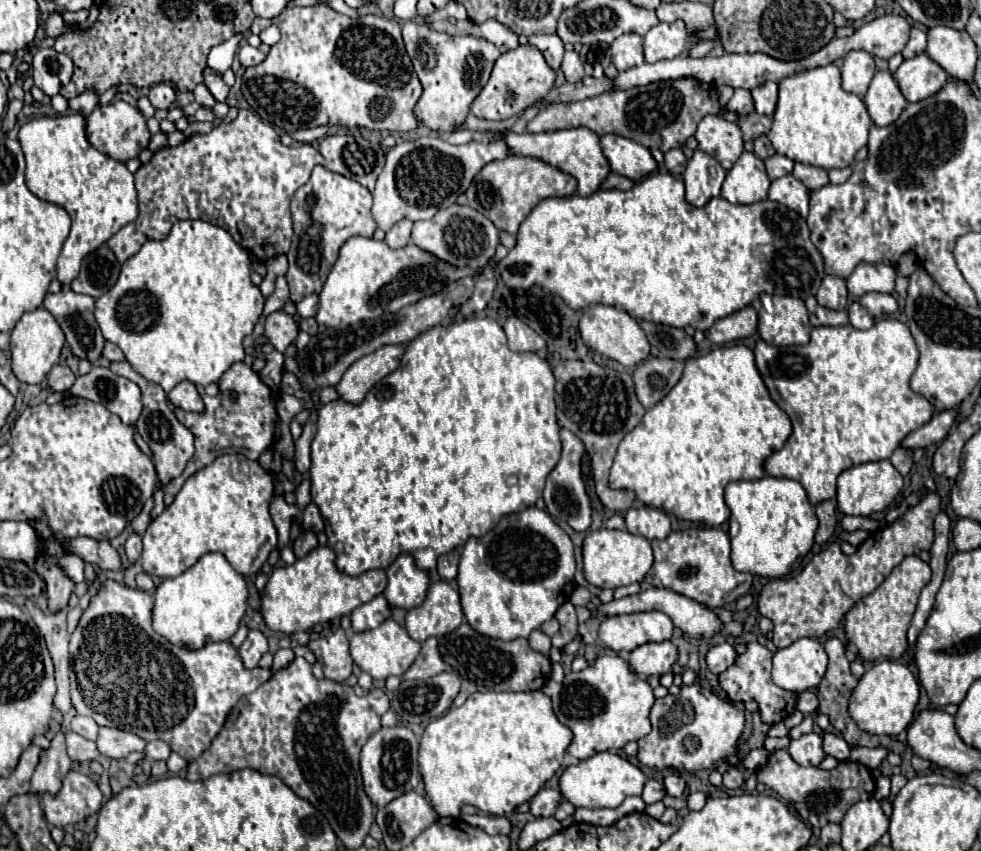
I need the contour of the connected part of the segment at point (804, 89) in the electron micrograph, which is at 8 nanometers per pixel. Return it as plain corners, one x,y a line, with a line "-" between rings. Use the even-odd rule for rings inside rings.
829,63
779,83
779,103
767,137
779,155
829,171
849,167
855,161
855,153
867,145
869,127
871,117
865,103
861,97
843,91
841,73

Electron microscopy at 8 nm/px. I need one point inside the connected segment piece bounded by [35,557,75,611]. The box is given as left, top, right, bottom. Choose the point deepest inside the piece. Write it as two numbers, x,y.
59,587

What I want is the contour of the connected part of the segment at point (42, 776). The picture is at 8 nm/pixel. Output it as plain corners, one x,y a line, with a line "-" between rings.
57,731
51,745
41,751
39,763
31,777
33,793
57,793
61,789
61,779
71,769
71,759
65,751
65,733

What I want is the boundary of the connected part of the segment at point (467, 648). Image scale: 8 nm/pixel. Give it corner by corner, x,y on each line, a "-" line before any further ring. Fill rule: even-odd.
463,621
453,633
443,637
431,637
421,645
417,661
403,675
407,679
427,679
437,673
455,673
467,683
467,697
475,691
535,691
541,689
551,677
551,661
547,655
533,651
527,639
499,641
485,637

